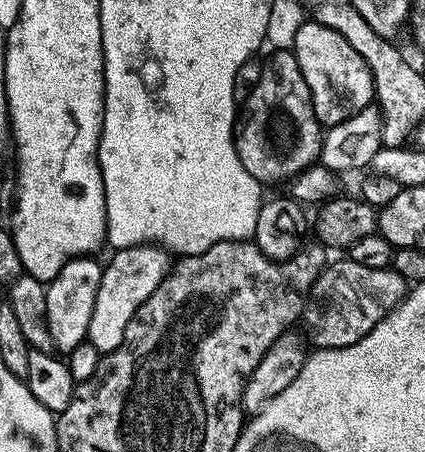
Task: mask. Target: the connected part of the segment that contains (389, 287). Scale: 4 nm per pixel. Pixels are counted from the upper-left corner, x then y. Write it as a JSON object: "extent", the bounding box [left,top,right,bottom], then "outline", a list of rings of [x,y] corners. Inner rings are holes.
{"extent":[303,258,409,348],"outline":[[[342,258],[326,265],[306,296],[303,313],[318,347],[342,348],[365,337],[387,313],[392,312],[409,292],[409,282],[391,266],[388,268],[360,265]]]}

